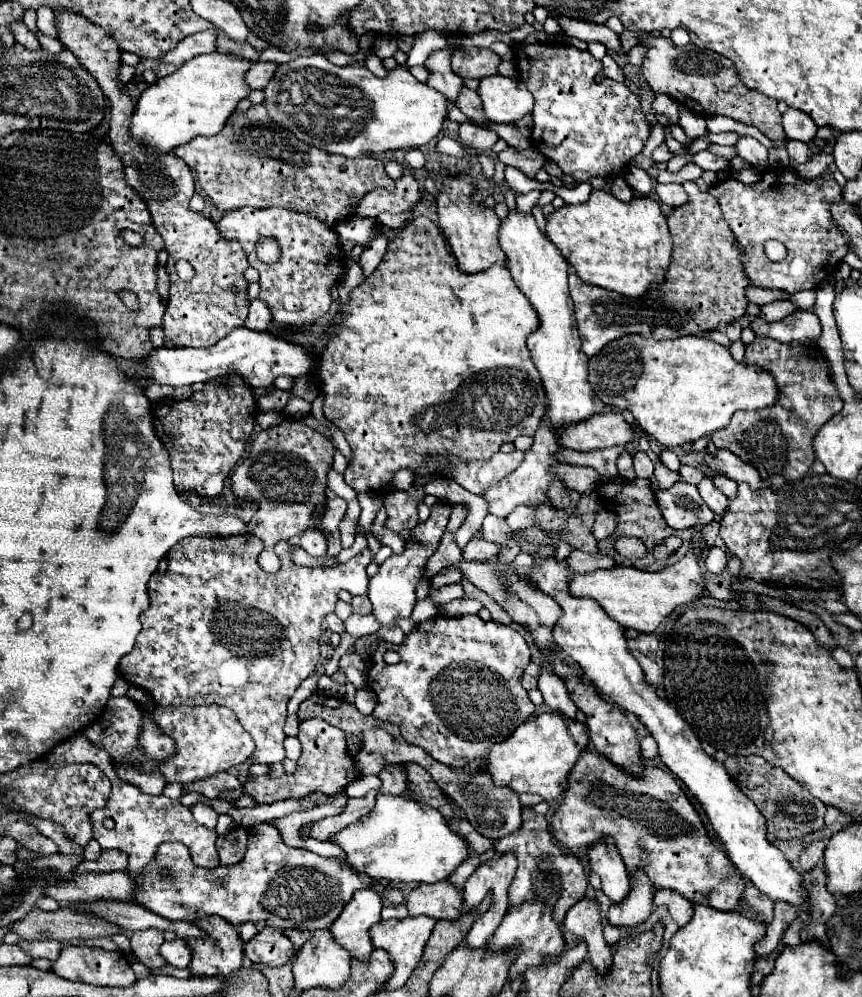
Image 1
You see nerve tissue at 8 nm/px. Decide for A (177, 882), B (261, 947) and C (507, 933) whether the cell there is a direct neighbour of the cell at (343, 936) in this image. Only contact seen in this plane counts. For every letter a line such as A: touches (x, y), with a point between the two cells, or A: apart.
A: touches (348, 901)
B: apart
C: apart

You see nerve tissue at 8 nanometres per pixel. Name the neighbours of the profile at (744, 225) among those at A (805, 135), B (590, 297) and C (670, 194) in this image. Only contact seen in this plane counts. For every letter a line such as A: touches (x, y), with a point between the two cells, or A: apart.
A: apart
B: touches (734, 236)
C: apart

